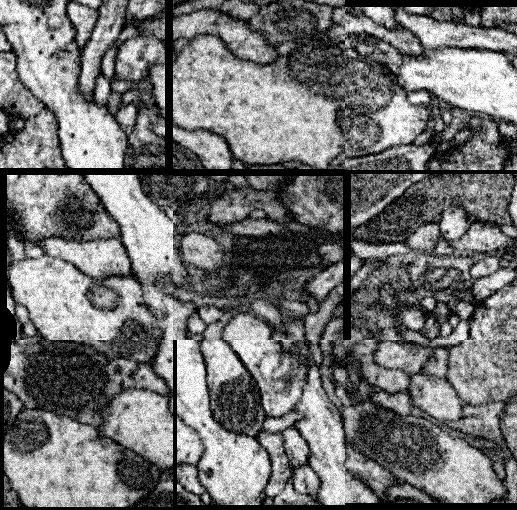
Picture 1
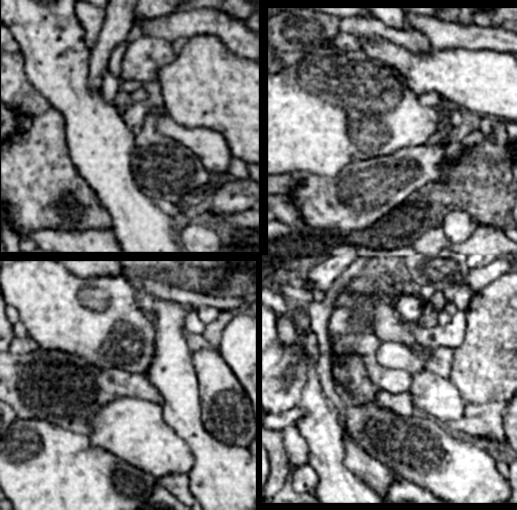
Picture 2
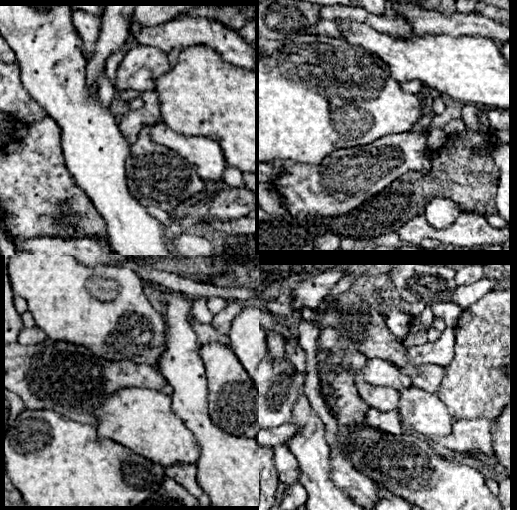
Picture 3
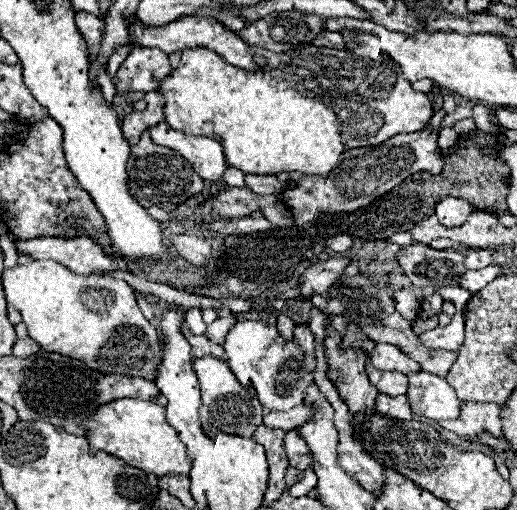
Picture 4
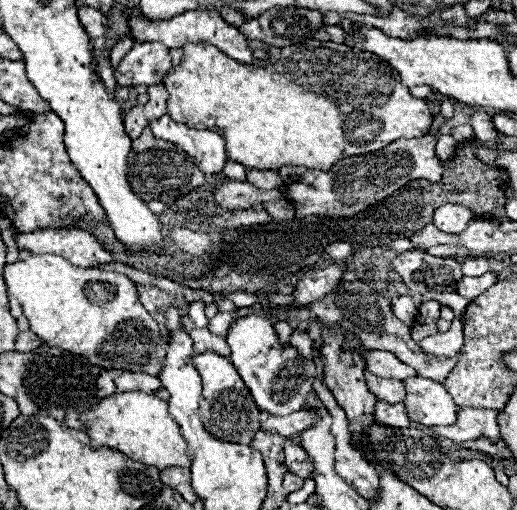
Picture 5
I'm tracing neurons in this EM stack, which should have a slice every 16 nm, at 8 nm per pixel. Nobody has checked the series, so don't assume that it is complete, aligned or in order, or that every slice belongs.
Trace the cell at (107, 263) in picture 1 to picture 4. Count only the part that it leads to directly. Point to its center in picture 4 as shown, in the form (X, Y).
(81, 255)

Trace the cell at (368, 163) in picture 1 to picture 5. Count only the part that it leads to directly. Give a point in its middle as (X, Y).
(355, 183)

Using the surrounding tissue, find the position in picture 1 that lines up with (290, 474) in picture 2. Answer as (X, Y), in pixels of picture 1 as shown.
(292, 477)

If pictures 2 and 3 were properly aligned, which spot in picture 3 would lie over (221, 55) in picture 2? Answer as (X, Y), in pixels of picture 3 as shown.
(217, 64)

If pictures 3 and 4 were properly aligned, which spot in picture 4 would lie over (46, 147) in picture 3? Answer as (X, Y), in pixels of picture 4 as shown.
(48, 147)

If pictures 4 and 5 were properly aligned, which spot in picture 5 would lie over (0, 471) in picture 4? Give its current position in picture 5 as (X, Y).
(2, 465)

